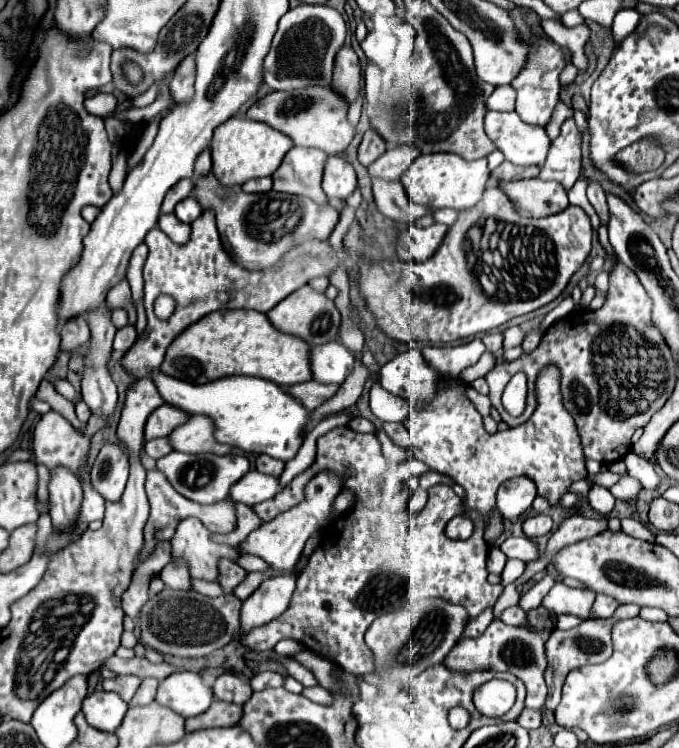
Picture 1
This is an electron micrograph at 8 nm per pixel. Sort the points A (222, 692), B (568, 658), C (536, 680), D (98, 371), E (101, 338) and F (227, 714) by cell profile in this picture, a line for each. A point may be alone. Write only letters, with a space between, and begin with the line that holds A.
A
B
C
D E
F

